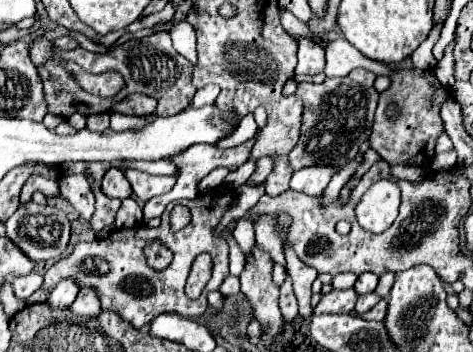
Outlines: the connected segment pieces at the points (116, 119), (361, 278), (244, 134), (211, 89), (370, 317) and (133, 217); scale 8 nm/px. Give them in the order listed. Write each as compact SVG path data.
M110 113L112 117L112 129L114 131L126 131L130 127L142 127L142 123L146 123L146 119L154 119L156 115L152 113L150 117L134 117L134 115L120 115L120 113Z
M362 273L358 275L356 283L354 283L354 289L358 295L364 295L364 293L372 293L378 285L378 277L374 273Z
M253 113L246 115L240 122L236 131L226 139L217 143L218 147L230 148L238 146L251 139L258 130Z
M206 85L206 87L202 87L202 89L198 89L198 91L196 91L192 105L194 105L194 107L210 105L210 103L214 103L214 101L216 101L218 93L220 93L220 87L218 87L218 85Z
M382 299L376 307L372 307L372 311L368 311L368 313L364 313L364 315L360 315L362 319L366 319L366 321L384 321L384 317L386 317L386 299Z
M128 197L122 201L122 207L116 213L114 225L116 229L130 229L130 227L142 225L142 207L136 203L136 199Z

